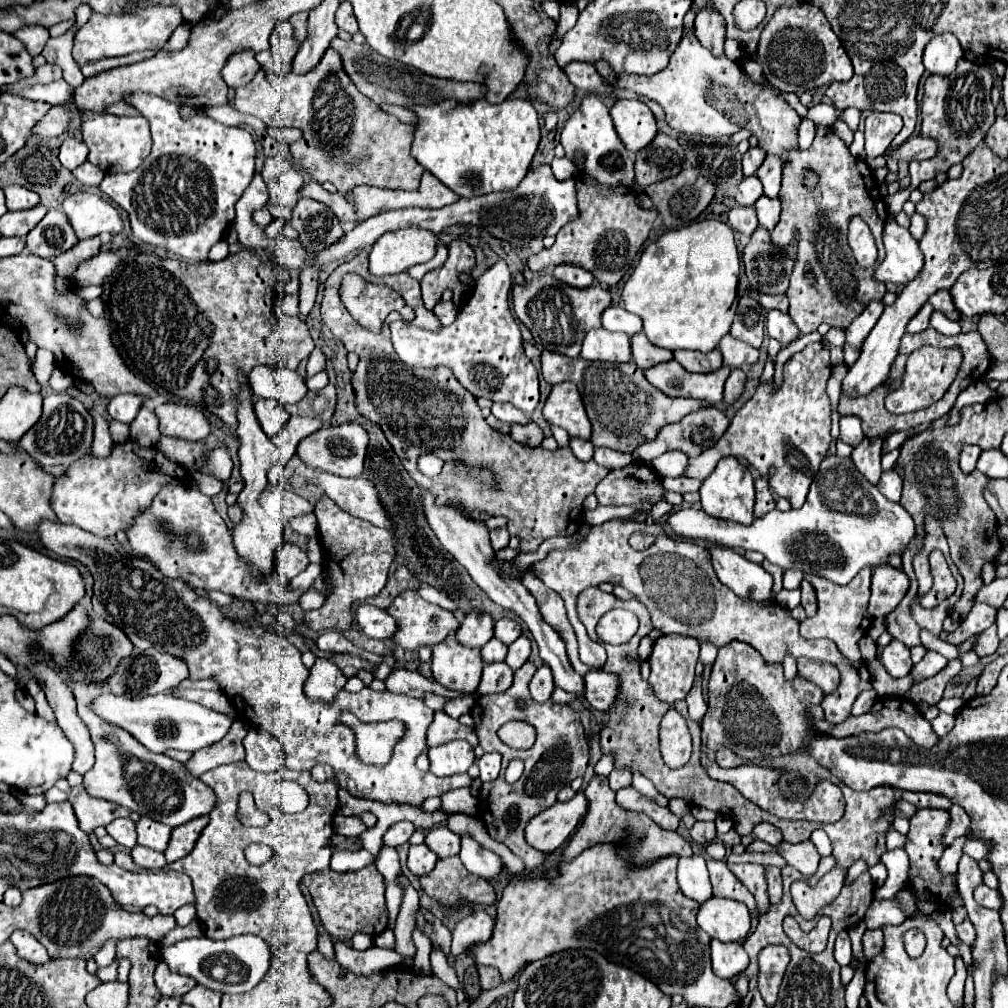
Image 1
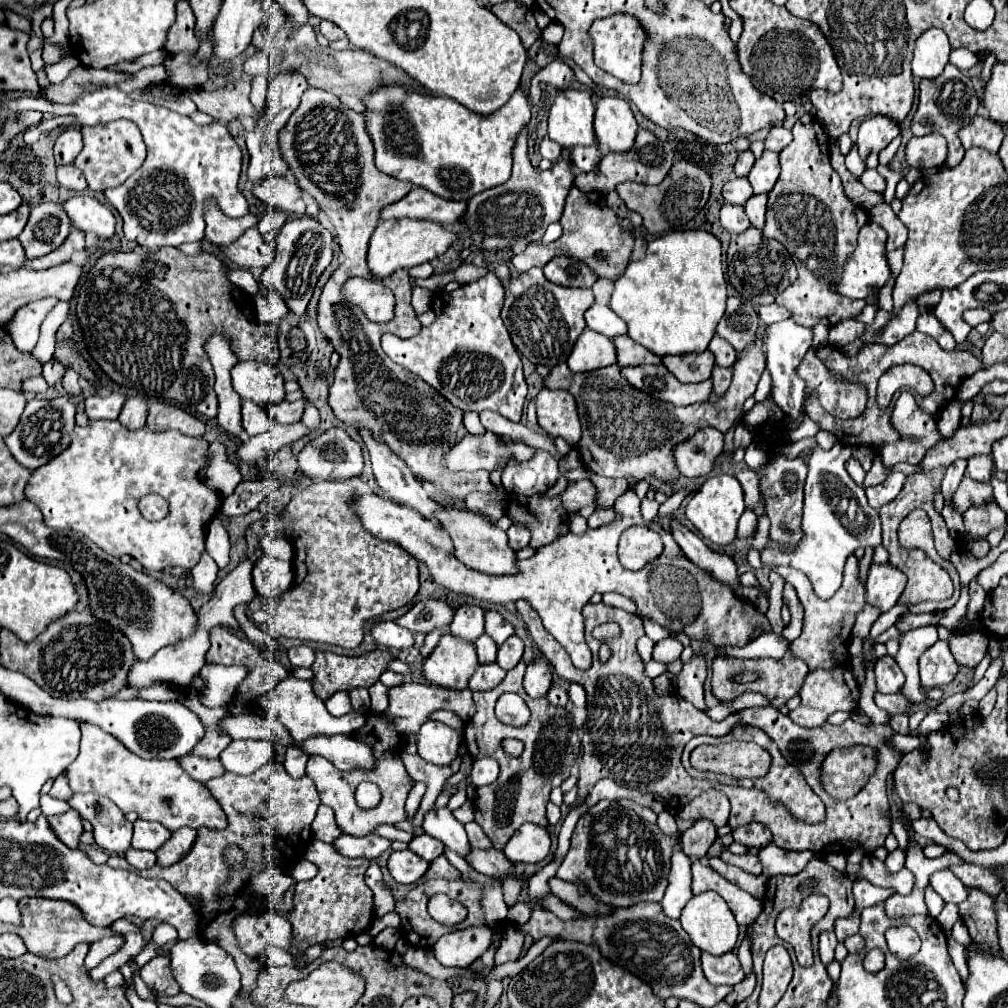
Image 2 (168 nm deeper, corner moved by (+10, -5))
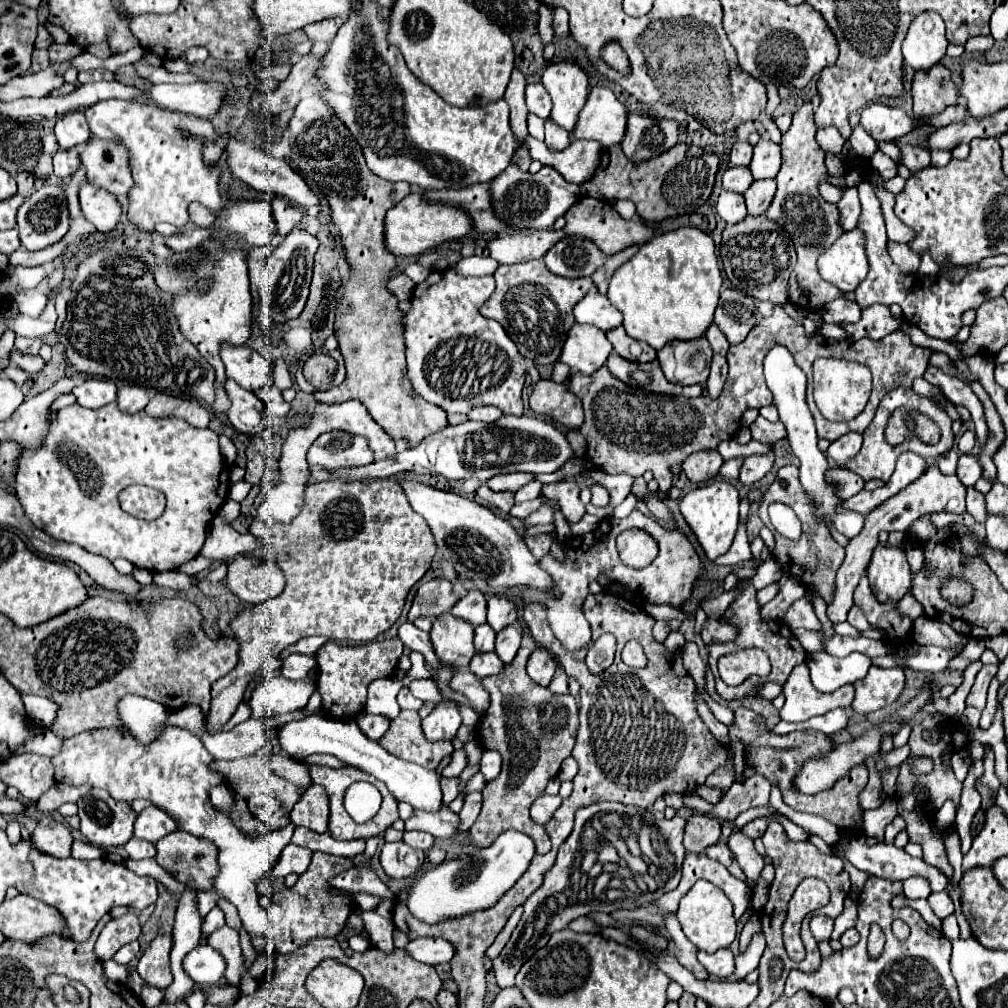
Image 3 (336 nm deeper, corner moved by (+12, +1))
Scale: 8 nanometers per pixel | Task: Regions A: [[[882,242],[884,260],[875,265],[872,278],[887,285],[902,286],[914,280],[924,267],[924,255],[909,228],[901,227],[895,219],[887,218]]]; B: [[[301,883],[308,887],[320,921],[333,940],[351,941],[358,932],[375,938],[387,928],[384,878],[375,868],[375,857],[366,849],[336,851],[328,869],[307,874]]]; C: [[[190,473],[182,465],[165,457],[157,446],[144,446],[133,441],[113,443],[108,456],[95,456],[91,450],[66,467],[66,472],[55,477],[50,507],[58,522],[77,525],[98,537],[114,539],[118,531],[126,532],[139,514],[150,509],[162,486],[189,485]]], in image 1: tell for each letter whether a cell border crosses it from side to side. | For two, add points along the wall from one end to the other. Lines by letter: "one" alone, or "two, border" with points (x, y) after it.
A: one
B: two, border (374, 862), (370, 862), (357, 870), (336, 871), (329, 868)
C: one

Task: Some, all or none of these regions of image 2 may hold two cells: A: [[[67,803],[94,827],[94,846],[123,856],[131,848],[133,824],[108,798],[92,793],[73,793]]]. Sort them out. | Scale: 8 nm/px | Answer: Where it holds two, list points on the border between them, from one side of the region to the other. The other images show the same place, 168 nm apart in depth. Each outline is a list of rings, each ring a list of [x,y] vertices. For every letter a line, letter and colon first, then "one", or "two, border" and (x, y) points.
A: one

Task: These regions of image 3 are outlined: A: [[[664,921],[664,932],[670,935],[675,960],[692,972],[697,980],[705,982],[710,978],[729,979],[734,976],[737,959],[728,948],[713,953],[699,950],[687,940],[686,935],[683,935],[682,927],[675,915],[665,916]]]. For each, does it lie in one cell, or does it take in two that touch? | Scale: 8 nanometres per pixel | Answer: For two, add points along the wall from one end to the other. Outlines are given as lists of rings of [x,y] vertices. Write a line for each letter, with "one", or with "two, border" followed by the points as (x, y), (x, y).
A: two, border (699, 950), (696, 955), (697, 960), (710, 977)

